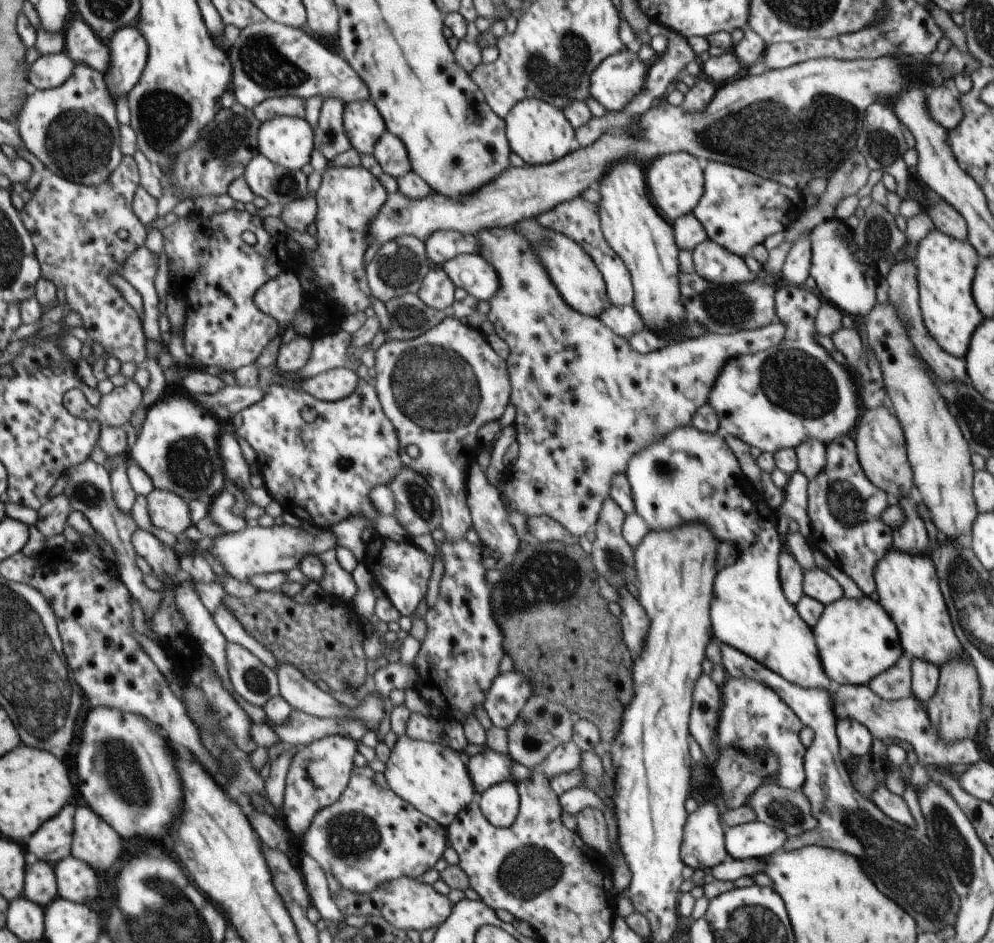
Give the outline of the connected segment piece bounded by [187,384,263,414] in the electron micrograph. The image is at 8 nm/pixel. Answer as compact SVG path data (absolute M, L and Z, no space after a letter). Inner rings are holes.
M257 384L255 387L226 385L222 390L216 391L213 395L198 396L187 394L187 396L190 396L195 403L205 404L206 408L211 408L211 410L213 406L226 406L232 414L235 414L262 400L263 394Z

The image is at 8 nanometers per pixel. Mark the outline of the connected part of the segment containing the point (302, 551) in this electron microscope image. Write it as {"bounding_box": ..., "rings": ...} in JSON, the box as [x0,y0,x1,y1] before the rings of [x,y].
{"bounding_box":[208,524,337,581],"rings":[[[274,524],[273,527],[248,526],[242,532],[226,533],[214,539],[214,546],[208,550],[225,566],[228,575],[239,581],[248,581],[254,575],[277,572],[286,574],[289,570],[298,568],[305,556],[321,555],[337,546],[335,536],[329,530],[322,530],[319,535],[315,535],[288,524]]]}

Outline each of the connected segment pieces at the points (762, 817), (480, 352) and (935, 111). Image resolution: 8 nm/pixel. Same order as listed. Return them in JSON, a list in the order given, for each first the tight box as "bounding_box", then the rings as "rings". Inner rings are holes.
[{"bounding_box":[746,783,819,837],"rings":[[[766,783],[748,797],[746,805],[755,812],[756,819],[782,829],[788,837],[800,836],[819,825],[803,791]]]},{"bounding_box":[373,317,511,541],"rings":[[[448,317],[415,339],[408,339],[405,341],[387,340],[375,352],[375,361],[377,378],[373,381],[374,386],[376,387],[378,398],[381,400],[381,405],[386,413],[386,416],[394,425],[394,428],[397,428],[397,433],[399,436],[400,458],[403,460],[404,466],[410,467],[416,472],[419,472],[429,482],[429,485],[436,491],[441,508],[441,526],[439,528],[442,528],[442,530],[446,532],[446,541],[453,541],[462,538],[472,525],[471,514],[467,503],[466,481],[467,472],[469,471],[470,465],[477,462],[478,455],[481,453],[483,448],[483,443],[478,436],[479,431],[486,423],[499,423],[499,420],[502,418],[502,415],[506,410],[506,407],[510,404],[509,398],[511,395],[511,382],[505,360],[501,356],[498,356],[497,352],[494,352],[494,349],[489,345],[486,336],[480,331],[479,328],[472,327],[469,324],[464,325],[458,319]],[[410,444],[418,446],[418,457],[411,458],[406,453],[406,448],[408,448]]]},{"bounding_box":[927,83,965,131],"rings":[[[946,83],[935,84],[929,88],[927,94],[927,105],[931,115],[947,131],[956,128],[965,115],[957,96],[958,93]]]}]

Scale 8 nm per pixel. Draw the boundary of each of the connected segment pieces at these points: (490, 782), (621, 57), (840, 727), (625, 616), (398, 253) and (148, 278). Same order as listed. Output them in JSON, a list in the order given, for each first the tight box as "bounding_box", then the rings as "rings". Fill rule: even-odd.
[{"bounding_box":[467,746,517,795],"rings":[[[484,746],[484,748],[485,751],[481,755],[470,757],[467,765],[477,794],[481,795],[485,790],[503,780],[511,780],[517,783],[511,773],[512,758],[510,754],[503,755],[490,747]]]},{"bounding_box":[590,48,650,113],"rings":[[[624,48],[605,58],[590,75],[590,92],[608,113],[620,112],[645,87],[650,62],[642,61],[637,52]]]},{"bounding_box":[835,719,872,757],"rings":[[[838,719],[835,723],[836,737],[840,750],[854,757],[863,757],[871,752],[872,733],[857,720]]]},{"bounding_box":[614,587,651,656],"rings":[[[614,587],[614,588],[616,588],[618,590],[619,594],[622,596],[622,601],[619,604],[621,606],[621,609],[622,609],[622,614],[619,617],[619,624],[620,624],[620,627],[622,627],[623,638],[624,638],[624,640],[626,640],[626,644],[628,644],[628,648],[630,648],[630,650],[632,650],[632,654],[636,654],[636,656],[640,656],[641,653],[643,652],[643,648],[645,647],[645,642],[646,642],[646,639],[647,639],[647,636],[648,636],[648,633],[649,633],[649,630],[650,630],[650,627],[651,627],[651,620],[649,619],[648,613],[644,610],[644,607],[639,603],[639,600],[636,600],[636,598],[634,598],[628,592],[628,590],[626,590],[626,589],[618,589],[617,587]]]},{"bounding_box":[367,235,434,304],"rings":[[[400,235],[384,243],[367,265],[367,277],[373,296],[385,304],[391,299],[404,296],[409,290],[418,292],[425,276],[434,268],[427,257],[425,242],[414,235]]]},{"bounding_box":[119,245,164,344],"rings":[[[142,245],[138,247],[119,272],[140,294],[143,300],[143,324],[146,329],[147,340],[157,340],[164,344],[158,328],[158,296],[154,289],[154,277],[158,270],[158,256]]]}]

